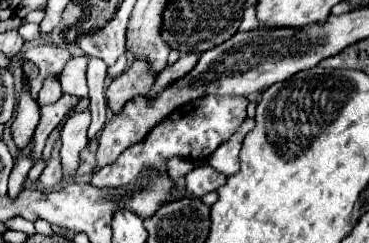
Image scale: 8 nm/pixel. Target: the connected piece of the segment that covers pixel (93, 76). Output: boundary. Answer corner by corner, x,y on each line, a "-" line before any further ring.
93,57
89,61
89,67
87,67
87,83
89,83
89,97
91,97
91,105
89,105
89,111
91,111
91,127
89,127
89,139
95,139
97,133
103,129
105,125
105,73
107,73
107,65
103,59
97,59

